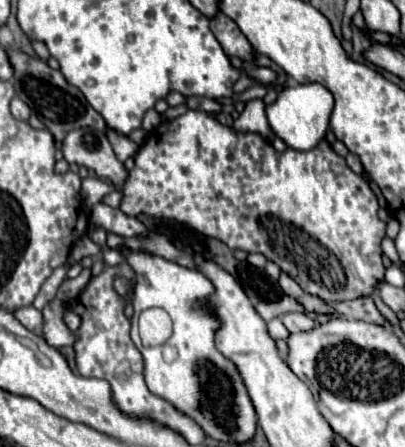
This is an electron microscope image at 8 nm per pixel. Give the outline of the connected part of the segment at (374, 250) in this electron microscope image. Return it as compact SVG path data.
M186 111L184 115L172 119L170 123L160 125L158 129L154 129L154 133L150 133L146 137L138 155L134 157L134 169L128 173L128 179L124 183L122 193L124 193L124 199L122 199L120 209L126 215L146 213L146 215L154 215L154 217L174 219L180 223L188 223L192 229L196 229L202 235L208 235L208 237L214 237L214 239L226 243L230 249L242 249L246 253L262 253L268 261L274 261L286 275L290 275L294 281L298 281L298 285L306 293L318 295L324 301L348 301L348 299L356 299L360 295L372 295L376 281L384 277L380 241L386 235L386 223L378 217L378 209L380 209L378 199L376 199L374 191L370 189L368 181L362 179L360 175L356 175L346 165L346 161L340 159L328 145L326 147L316 145L310 151L286 149L284 152L278 152L271 143L260 137L258 133L240 133L232 127L218 123L212 115L208 115L204 111Z

